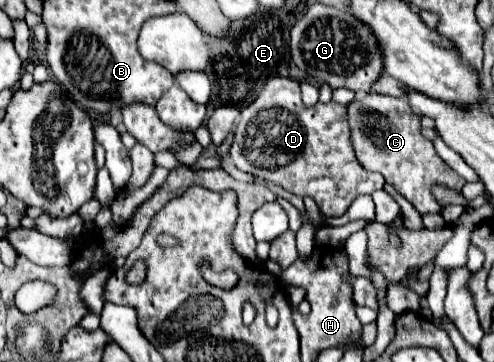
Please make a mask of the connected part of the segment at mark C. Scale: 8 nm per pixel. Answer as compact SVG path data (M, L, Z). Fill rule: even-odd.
M376 92L358 94L354 102L348 104L348 124L352 146L358 162L368 172L380 172L388 184L392 184L420 214L438 214L442 204L434 198L434 186L446 186L452 190L462 190L466 180L458 176L432 148L432 142L422 136L420 116L412 112L406 98L384 96Z

